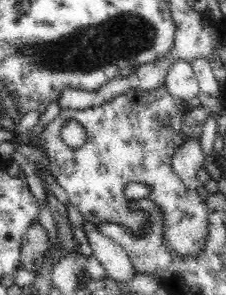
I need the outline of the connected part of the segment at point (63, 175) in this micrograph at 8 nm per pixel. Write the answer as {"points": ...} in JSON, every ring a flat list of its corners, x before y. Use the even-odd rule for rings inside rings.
{"points":[[163,84,161,87,157,87,157,89,153,89,153,91,139,91,135,89,132,94,121,94,115,96,110,102,103,103,98,105,97,107,91,107,87,109,81,110,73,110,73,109,62,109,55,117,55,119,49,122,44,129,36,134,36,143,35,145,47,155,47,159,49,159,48,168,51,171,51,175,55,177,55,181,57,181,58,185,60,185,67,193,68,200,81,212,84,220,90,221,91,223,125,223,123,221,123,205,127,205,127,198,125,198,125,188,131,182,143,183,147,184,149,188,151,188,151,193,149,193,149,199,154,201,154,203,161,209,164,215,164,238,167,241,170,249,175,251,179,256,196,256,204,247,205,242,208,239,208,219,209,214,207,214,207,207,205,206,205,202,203,198,200,196,197,190,189,190,188,187,181,181,181,178,177,176,173,171,172,157,176,152,176,145,173,144,173,136,182,129,182,121,184,119,184,115,190,110,188,108,187,101,182,101,182,99,177,99,173,97,169,90,166,88,166,85],[77,120,84,128,86,133,85,143,77,149,73,149,63,140,61,139,61,127,67,123,67,121,75,121]]}

